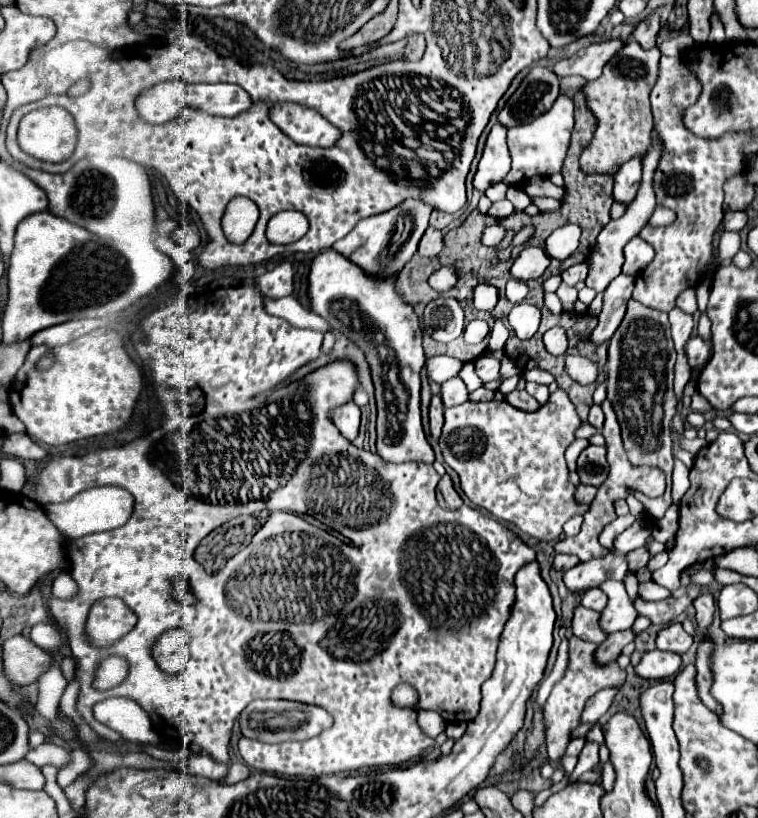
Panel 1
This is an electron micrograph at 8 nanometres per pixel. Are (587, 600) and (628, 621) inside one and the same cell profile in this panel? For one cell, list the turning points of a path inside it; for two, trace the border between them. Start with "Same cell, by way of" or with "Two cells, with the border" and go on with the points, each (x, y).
Two cells, with the border (599, 587), (606, 593), (608, 598), (606, 608), (603, 608), (603, 611), (600, 612)

